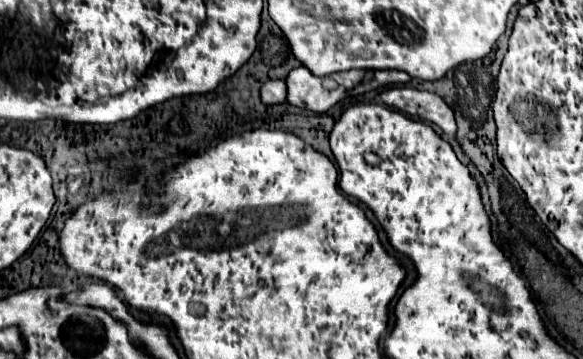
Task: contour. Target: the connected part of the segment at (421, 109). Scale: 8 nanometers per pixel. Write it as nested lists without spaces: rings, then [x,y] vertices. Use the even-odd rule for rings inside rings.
[[[392,87],[380,93],[380,99],[410,117],[418,117],[422,121],[438,125],[446,135],[456,135],[456,123],[450,107],[444,103],[440,95],[418,91],[414,87]]]

